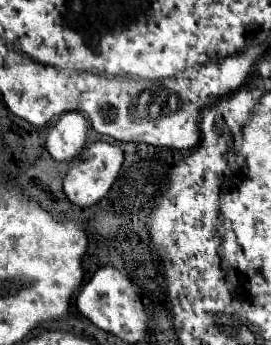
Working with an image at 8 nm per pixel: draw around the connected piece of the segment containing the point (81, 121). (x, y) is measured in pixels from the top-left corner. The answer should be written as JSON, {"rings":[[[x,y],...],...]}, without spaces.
{"rings":[[[67,112],[49,130],[47,150],[59,162],[73,160],[87,140],[87,122],[79,112]]]}

